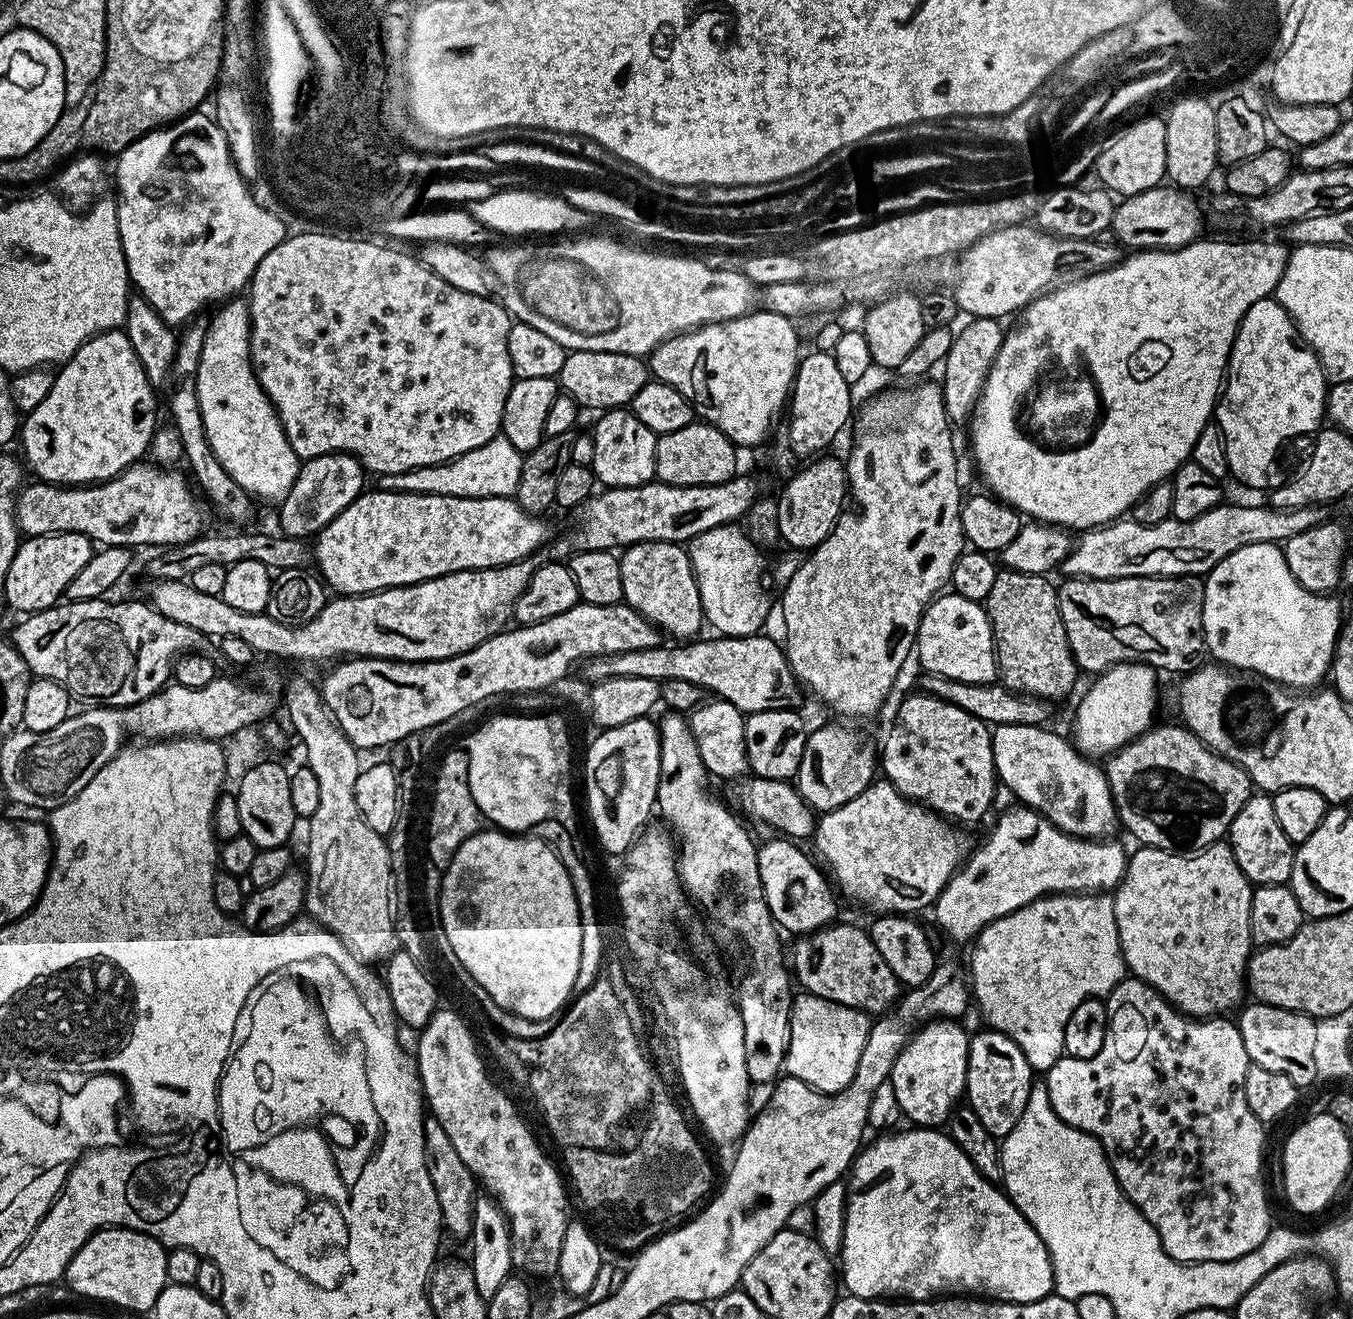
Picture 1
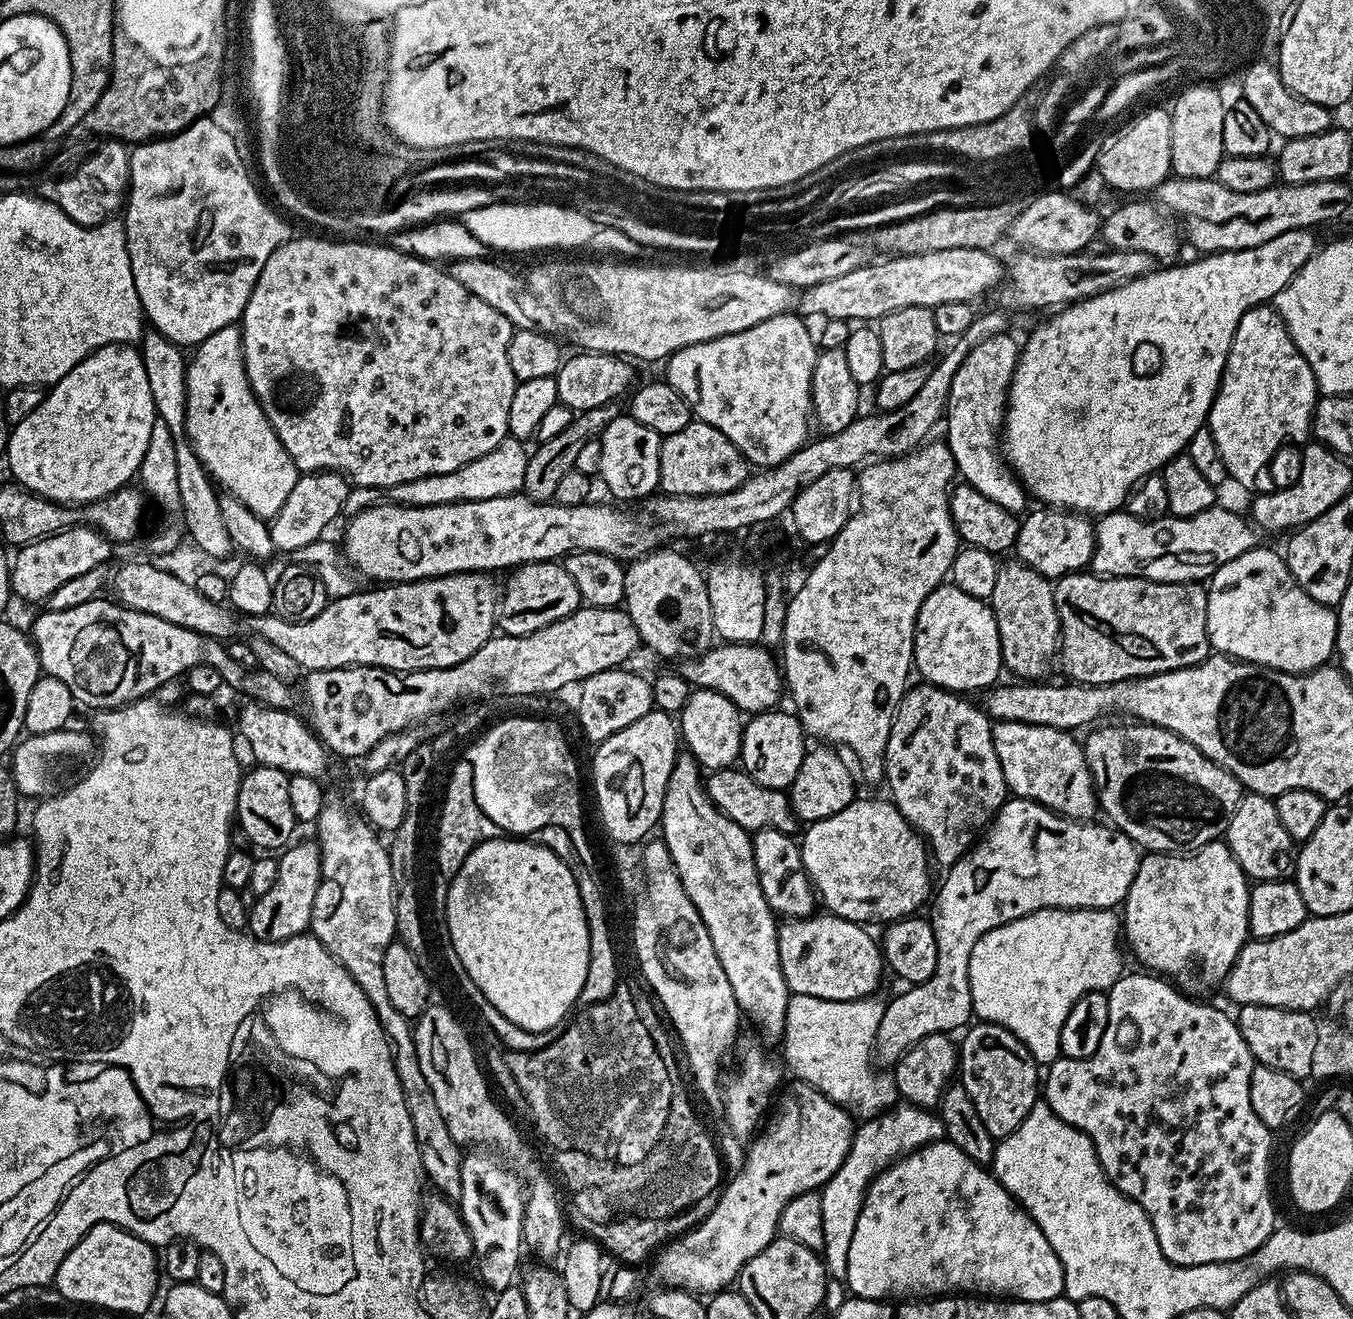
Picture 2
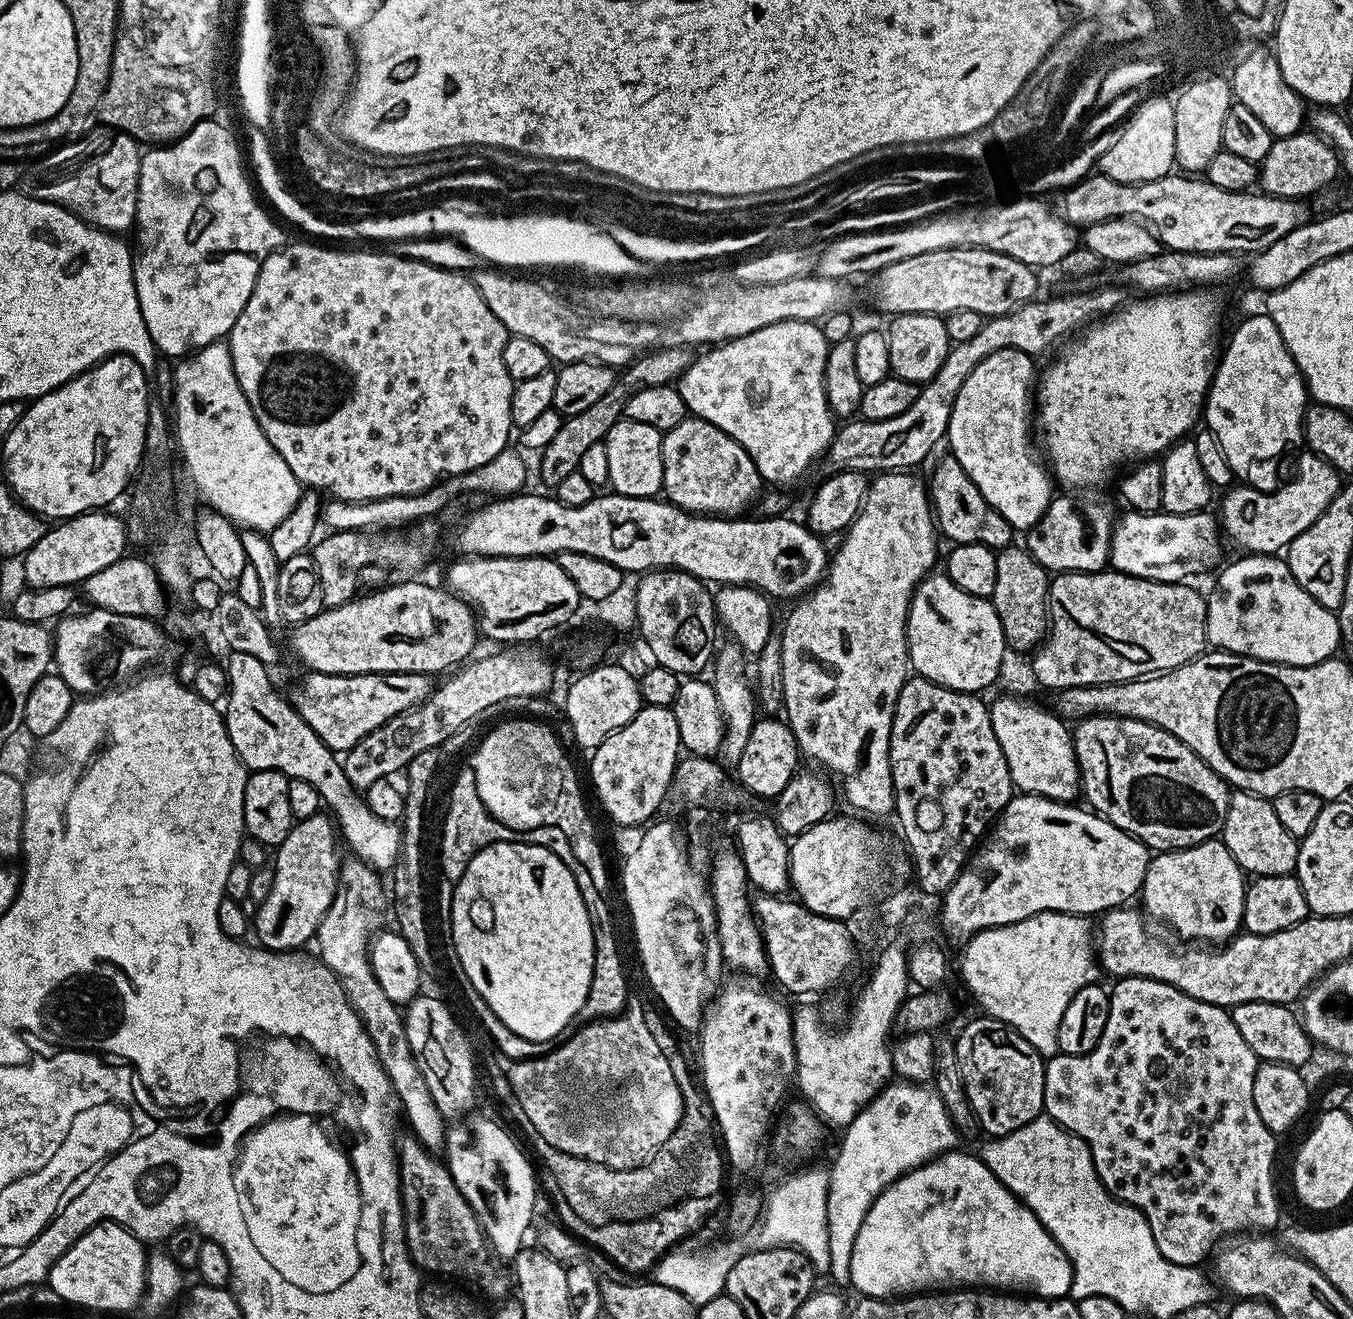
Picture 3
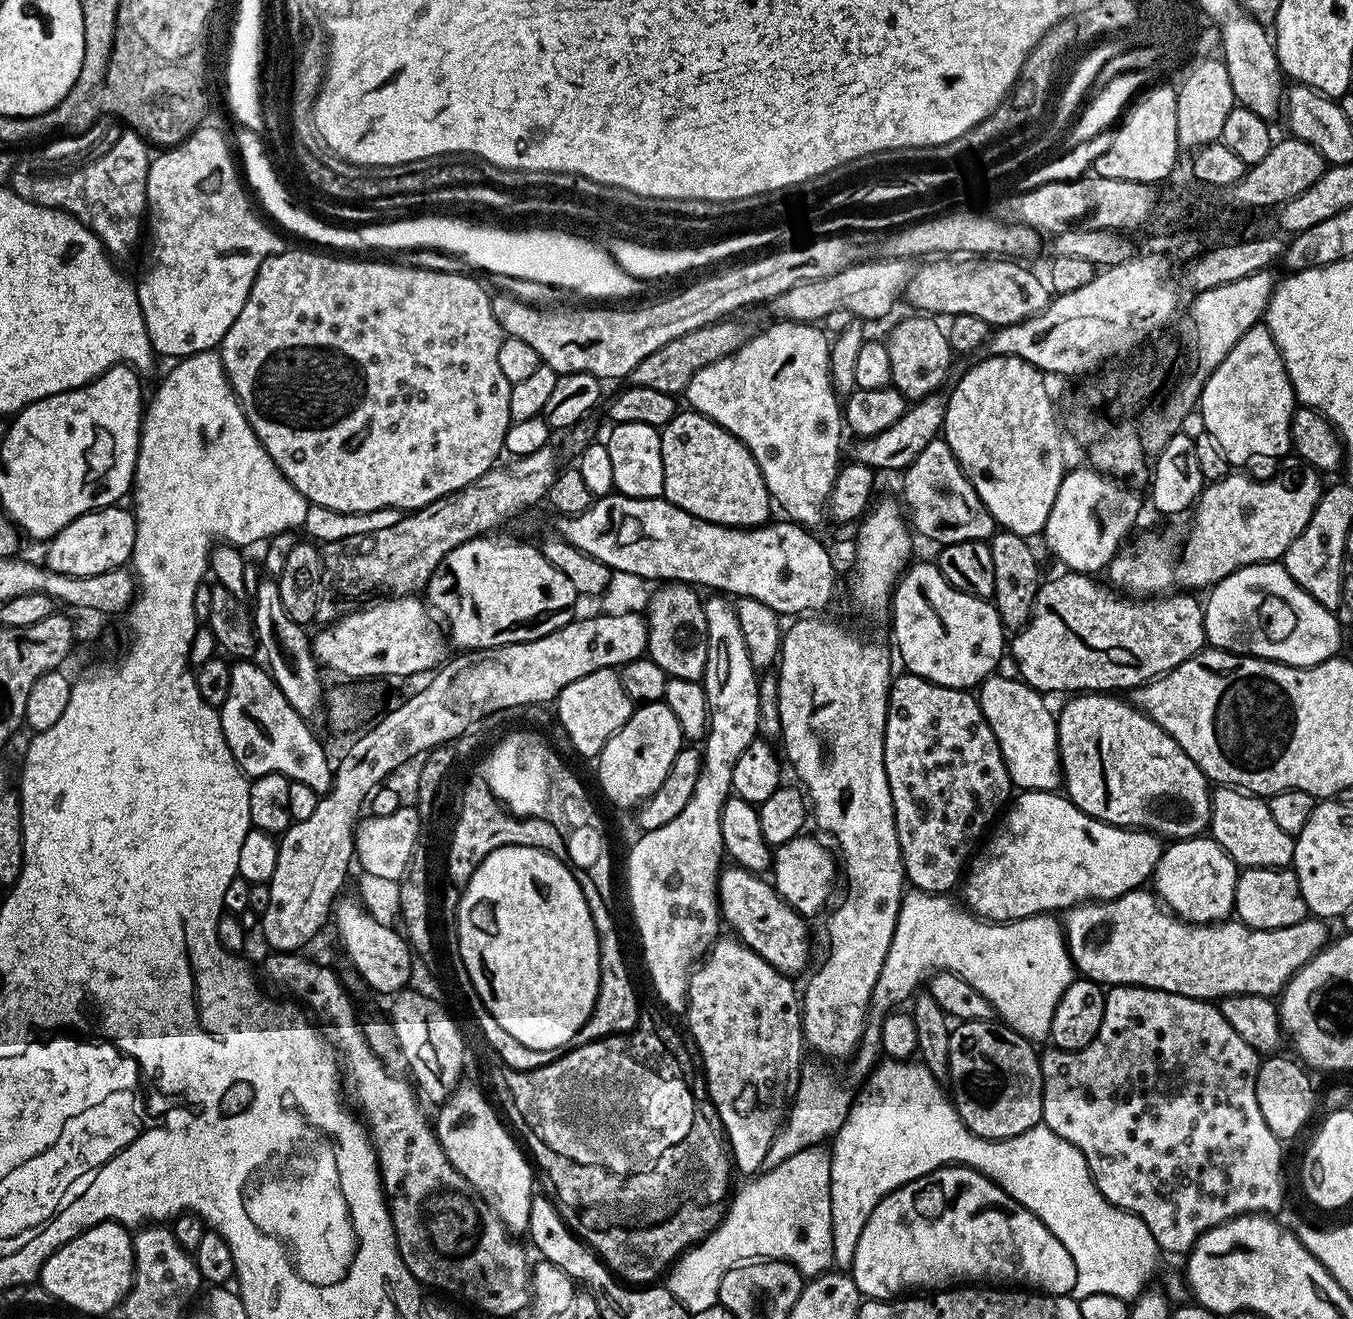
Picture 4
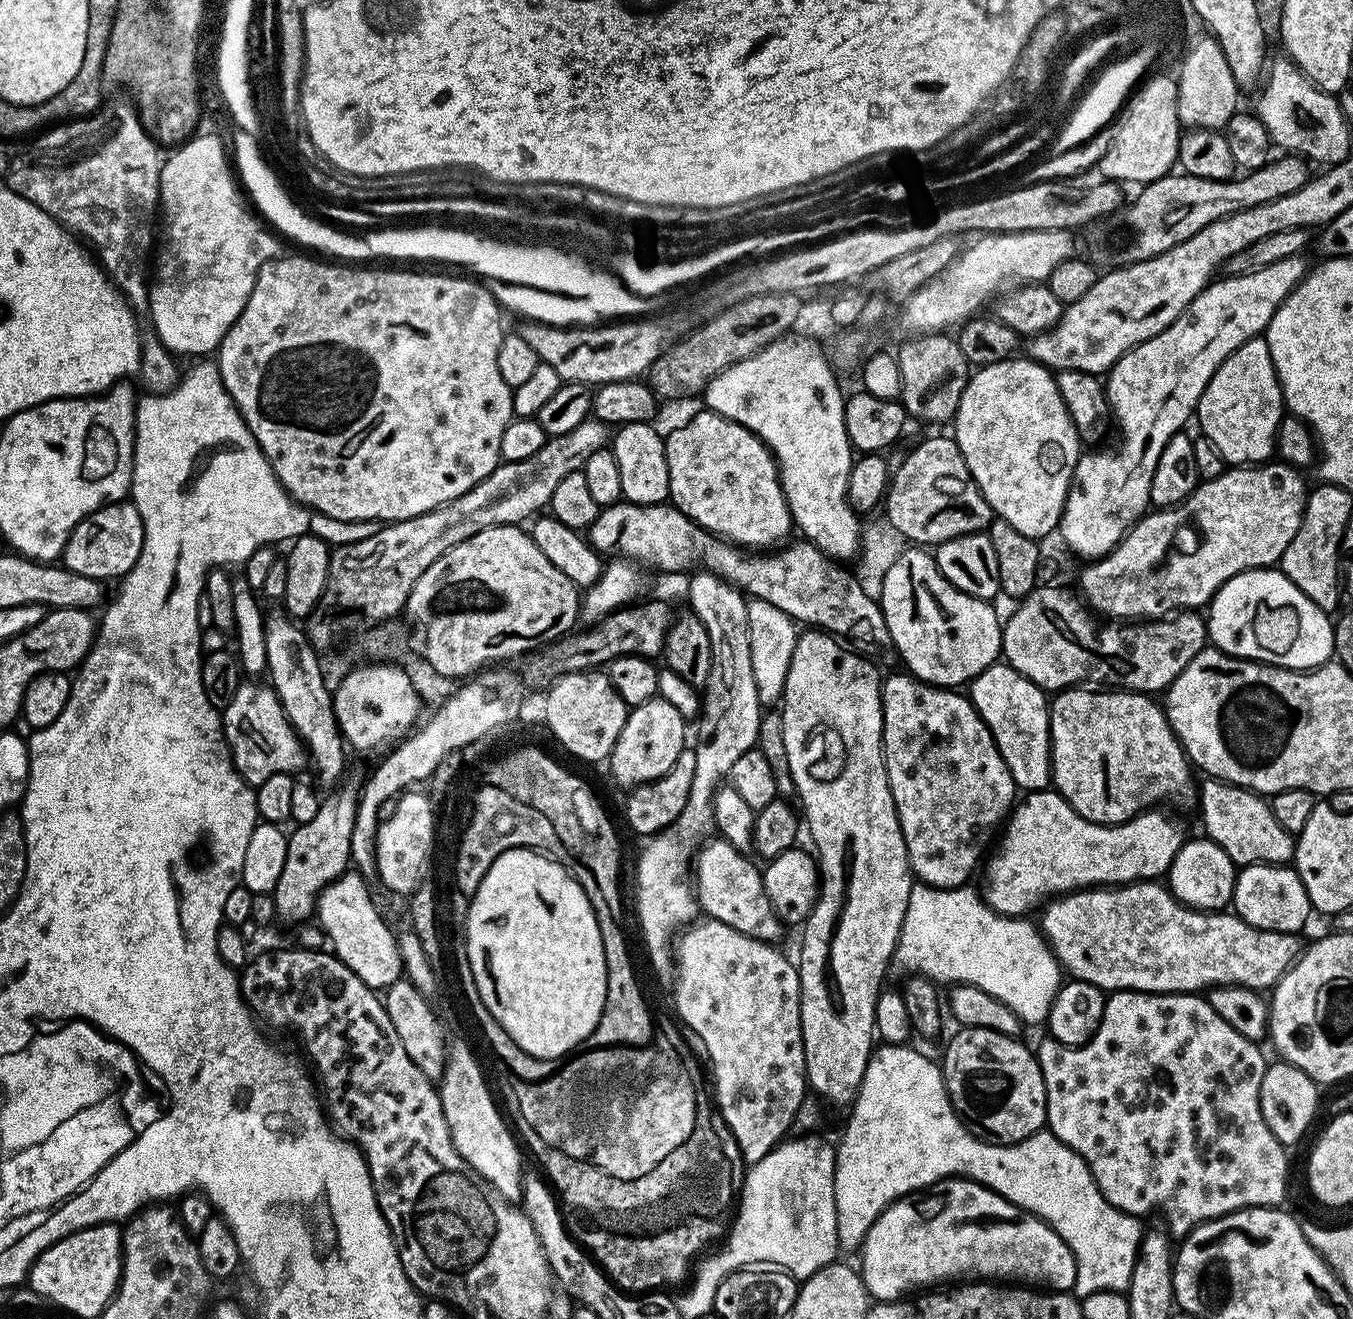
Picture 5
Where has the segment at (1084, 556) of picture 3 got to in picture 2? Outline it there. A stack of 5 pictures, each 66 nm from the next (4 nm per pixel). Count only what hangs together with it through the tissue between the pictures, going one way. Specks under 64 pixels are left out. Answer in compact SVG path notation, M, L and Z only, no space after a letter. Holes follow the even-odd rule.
M1071 510L1040 511L1044 512L1029 511L1023 517L1014 549L1015 559L1049 578L1059 578L1087 569L1092 563L1096 545L1093 521L1087 515Z

